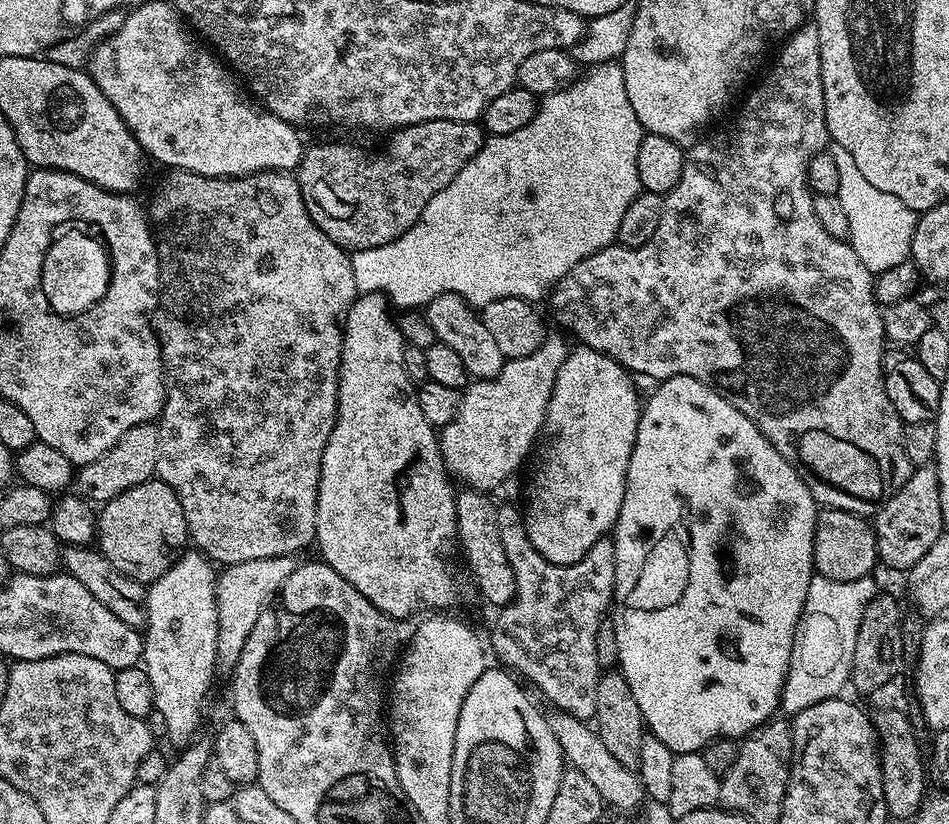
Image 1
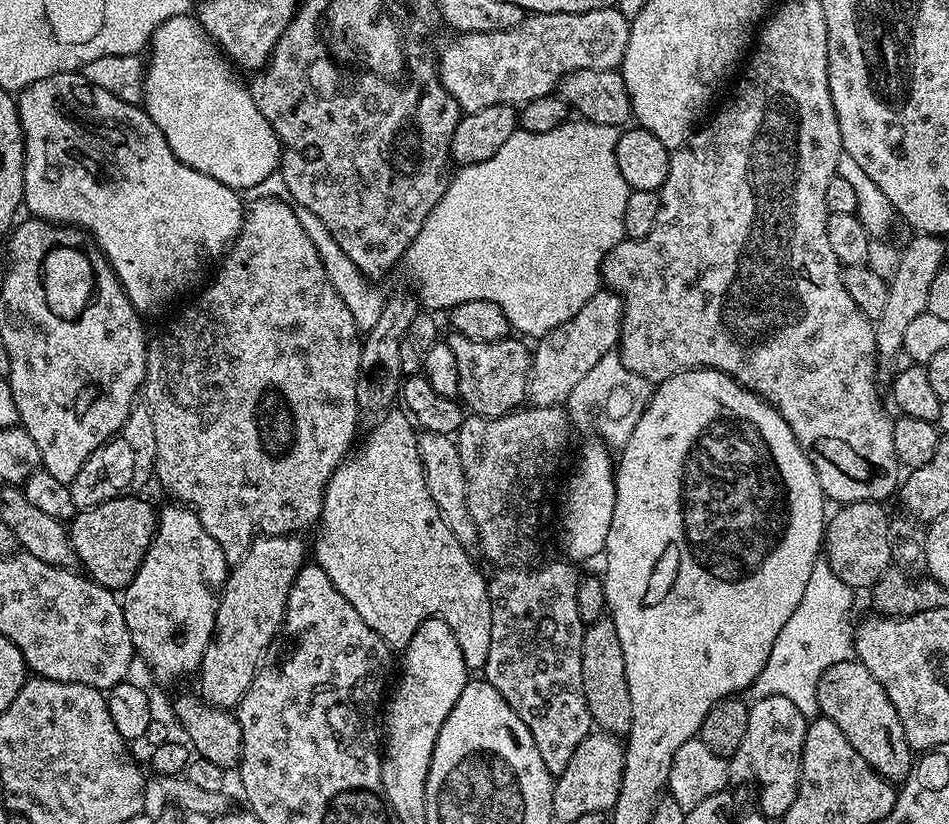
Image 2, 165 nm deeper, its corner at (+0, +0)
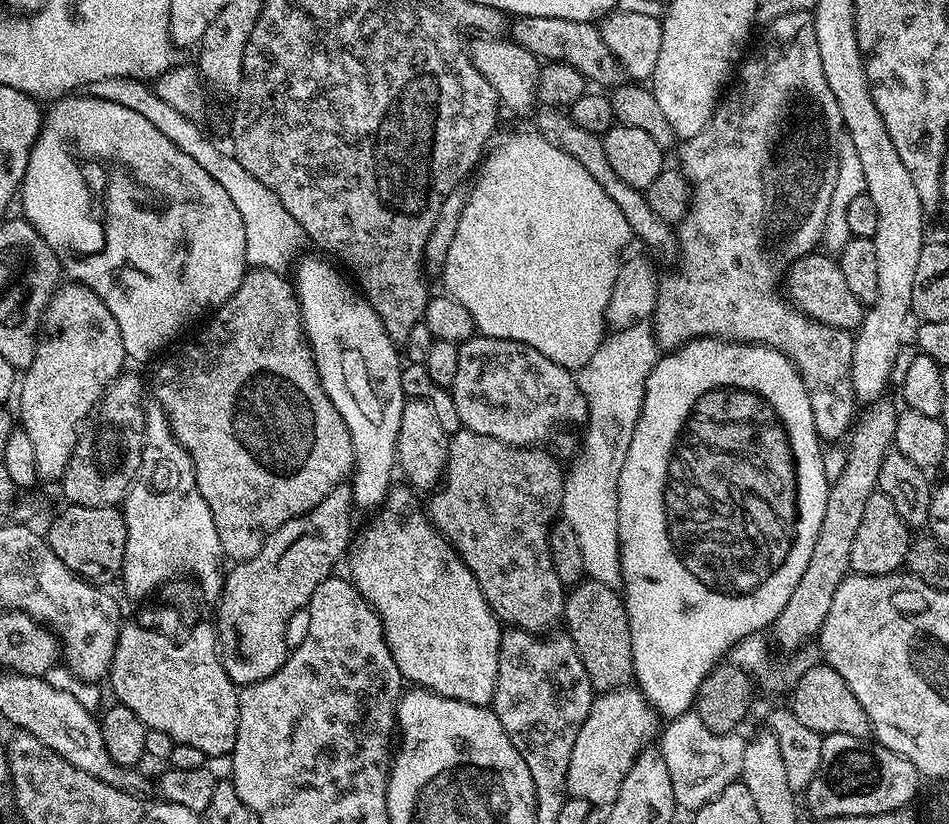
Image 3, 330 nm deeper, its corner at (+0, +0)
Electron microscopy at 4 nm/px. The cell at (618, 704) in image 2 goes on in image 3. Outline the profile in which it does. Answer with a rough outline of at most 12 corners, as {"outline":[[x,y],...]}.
{"outline":[[567,593],[562,624],[597,693],[633,683],[624,597]]}

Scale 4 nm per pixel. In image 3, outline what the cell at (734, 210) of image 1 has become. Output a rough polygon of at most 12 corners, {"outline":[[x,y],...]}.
{"outline":[[811,11],[739,65],[679,167],[650,323],[777,348],[821,441],[853,333],[782,295],[824,239],[844,123]]}

